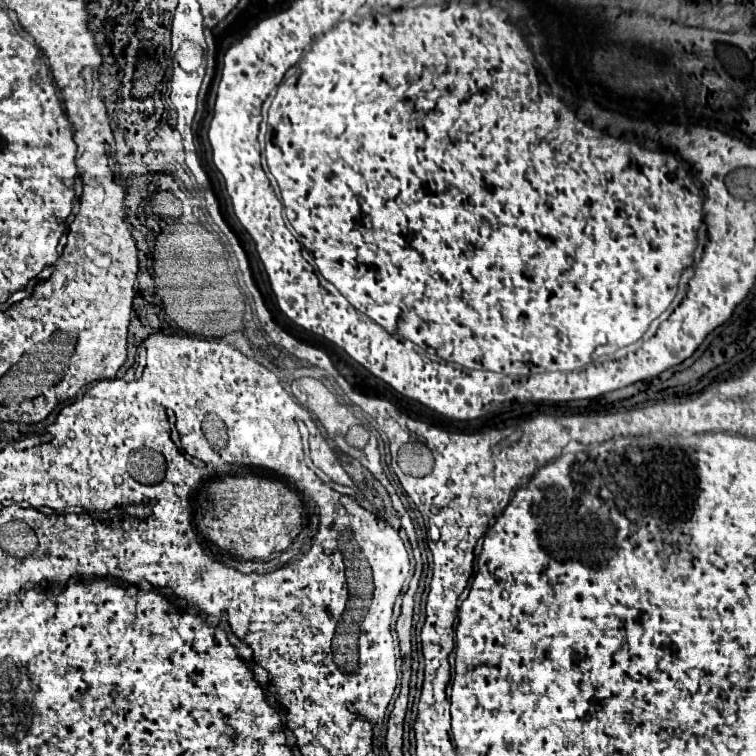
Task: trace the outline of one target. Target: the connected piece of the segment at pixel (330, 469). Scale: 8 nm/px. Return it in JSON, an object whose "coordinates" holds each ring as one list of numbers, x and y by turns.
{"coordinates":[[314,420,304,422,310,430,310,452,312,452,312,462,316,464,316,468,320,468,326,476,330,476,332,482,338,484,352,484,350,476,344,472,344,468,338,464,334,450,328,446,328,442,324,440,324,436,320,434,320,430,316,428]]}

